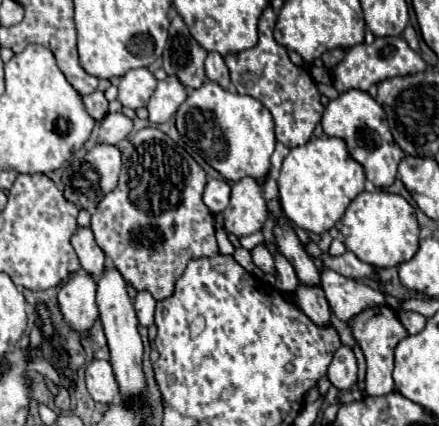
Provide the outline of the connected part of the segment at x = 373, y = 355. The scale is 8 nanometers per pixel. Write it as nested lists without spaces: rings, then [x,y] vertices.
[[[368,308],[360,312],[352,322],[350,322],[352,334],[356,342],[360,344],[366,362],[368,362],[368,372],[366,372],[366,394],[368,396],[384,396],[394,390],[394,380],[392,380],[392,368],[394,368],[394,348],[402,338],[408,336],[408,330],[402,326],[398,320],[398,314],[392,308]]]

